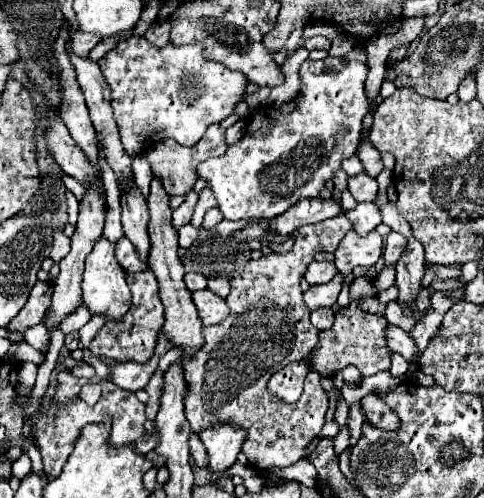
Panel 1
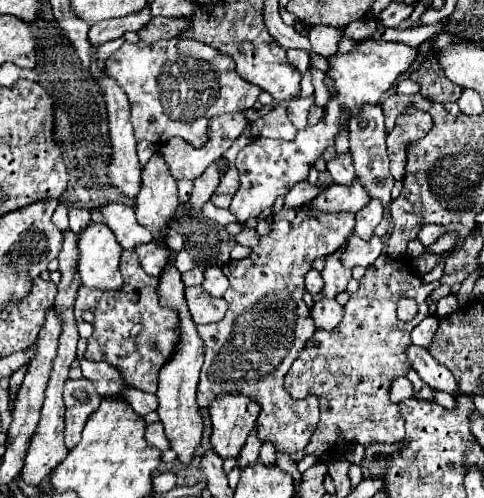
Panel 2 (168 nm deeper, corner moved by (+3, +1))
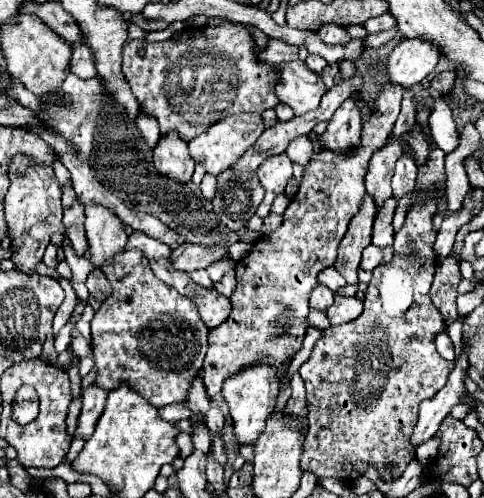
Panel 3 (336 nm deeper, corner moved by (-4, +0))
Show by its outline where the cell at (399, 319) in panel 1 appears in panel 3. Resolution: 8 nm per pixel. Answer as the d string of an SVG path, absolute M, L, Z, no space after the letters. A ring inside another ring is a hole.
M440 332L438 336L436 336L436 348L438 348L438 354L442 356L442 358L446 358L446 360L454 360L454 344L452 344L452 340L450 340L450 336L446 334L446 332Z

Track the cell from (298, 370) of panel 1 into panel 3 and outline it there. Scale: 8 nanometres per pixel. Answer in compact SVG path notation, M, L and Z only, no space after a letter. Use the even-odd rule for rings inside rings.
M433 200L412 207L402 228L394 234L392 260L372 272L362 314L344 326L326 328L326 334L314 344L310 358L300 366L298 372L306 384L310 420L300 458L302 470L352 482L364 474L368 464L374 464L384 480L392 480L384 472L384 464L392 464L396 468L394 478L400 478L414 458L414 448L436 434L440 422L458 404L460 394L466 392L462 376L468 370L468 358L464 350L454 366L434 346L434 336L446 330L440 312L428 298L436 266L432 250L436 238L432 228L434 214Z

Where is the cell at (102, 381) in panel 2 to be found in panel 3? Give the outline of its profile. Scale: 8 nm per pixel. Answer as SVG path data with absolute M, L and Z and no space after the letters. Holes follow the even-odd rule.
M96 382L88 384L88 388L82 392L82 410L78 418L76 436L82 436L86 440L94 432L94 424L104 410L106 398L108 398L108 390L96 386Z

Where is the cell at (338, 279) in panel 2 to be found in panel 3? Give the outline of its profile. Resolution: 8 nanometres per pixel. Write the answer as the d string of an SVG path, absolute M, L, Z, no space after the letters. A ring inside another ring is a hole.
M364 196L360 204L360 212L352 218L352 224L348 226L348 236L340 242L340 252L334 268L346 278L348 284L358 284L358 264L362 250L370 244L372 234L372 222L376 216L376 204L370 196Z

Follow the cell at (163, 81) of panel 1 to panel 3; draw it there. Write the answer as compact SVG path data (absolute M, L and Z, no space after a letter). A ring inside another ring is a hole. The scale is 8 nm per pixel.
M240 24L186 28L164 42L142 44L142 40L128 40L122 50L122 72L132 88L132 94L138 98L142 112L158 120L160 134L166 136L170 132L178 132L182 140L190 142L194 136L206 132L206 128L216 124L216 120L220 118L240 112L262 114L264 110L274 108L280 102L272 90L272 84L276 82L276 72L270 66L260 64L252 56L252 48L254 40Z

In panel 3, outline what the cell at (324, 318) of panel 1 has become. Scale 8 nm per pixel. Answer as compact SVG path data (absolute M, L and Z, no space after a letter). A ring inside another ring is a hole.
M334 296L334 304L326 310L326 316L332 326L340 326L358 318L360 312L362 312L362 302L358 298Z

